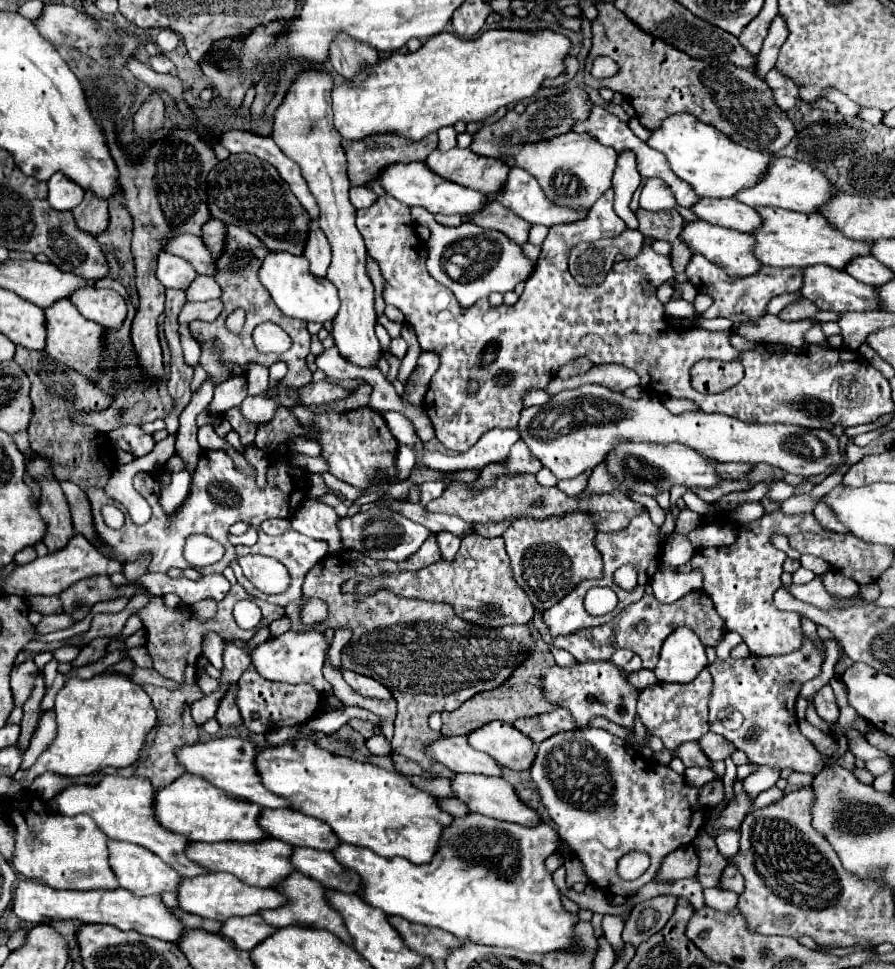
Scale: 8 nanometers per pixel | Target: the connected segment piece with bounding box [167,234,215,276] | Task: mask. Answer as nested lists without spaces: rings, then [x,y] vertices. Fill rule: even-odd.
[[[183,234],[179,238],[173,238],[167,244],[167,252],[179,254],[181,258],[187,258],[199,274],[215,276],[215,258],[213,258],[211,250],[205,246],[205,242],[199,236]]]

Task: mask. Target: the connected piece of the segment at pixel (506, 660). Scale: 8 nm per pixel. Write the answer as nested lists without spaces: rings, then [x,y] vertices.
[[[427,538],[423,546],[403,562],[391,562],[391,560],[371,560],[355,550],[343,550],[343,554],[327,554],[323,562],[319,562],[305,578],[303,584],[303,597],[319,598],[329,606],[329,616],[323,623],[316,623],[312,629],[324,632],[327,628],[341,628],[349,626],[353,630],[353,638],[349,646],[343,650],[343,670],[353,670],[357,674],[375,678],[381,682],[385,688],[391,690],[393,698],[397,700],[397,720],[395,720],[395,736],[391,740],[393,754],[403,754],[411,760],[417,760],[423,770],[431,772],[433,776],[451,779],[454,772],[449,770],[439,762],[435,762],[431,756],[425,754],[425,748],[435,742],[441,732],[435,732],[427,724],[429,712],[435,710],[445,710],[445,708],[459,708],[463,700],[503,686],[515,672],[517,666],[521,666],[527,658],[527,654],[533,650],[533,638],[529,634],[527,626],[503,626],[503,628],[481,628],[471,622],[461,620],[453,606],[443,604],[443,602],[423,602],[423,600],[409,600],[409,598],[399,598],[397,594],[389,590],[377,590],[371,596],[363,594],[343,594],[341,586],[357,574],[369,574],[369,576],[379,576],[379,574],[389,574],[389,572],[401,572],[401,570],[421,570],[433,562],[441,560],[441,552],[437,546],[435,538]]]

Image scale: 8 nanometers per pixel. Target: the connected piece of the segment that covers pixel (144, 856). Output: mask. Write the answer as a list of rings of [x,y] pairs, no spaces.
[[[109,842],[109,864],[117,876],[119,886],[139,898],[149,896],[149,894],[161,894],[161,892],[177,892],[177,888],[183,880],[159,856],[155,856],[153,852],[149,852],[143,846],[135,846],[129,842]]]

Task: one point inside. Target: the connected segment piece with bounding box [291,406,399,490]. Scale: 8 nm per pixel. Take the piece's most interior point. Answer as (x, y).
(356, 444)

